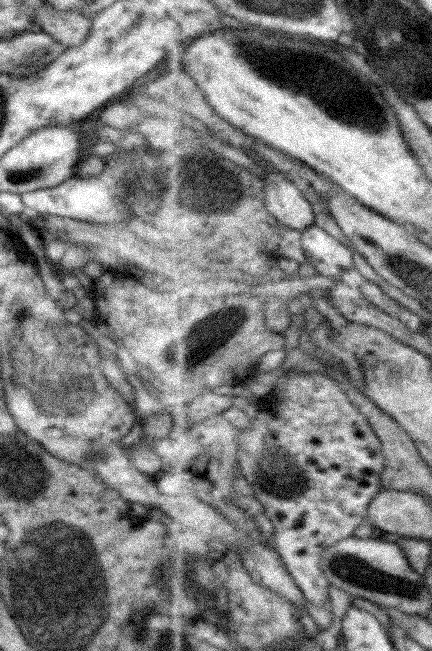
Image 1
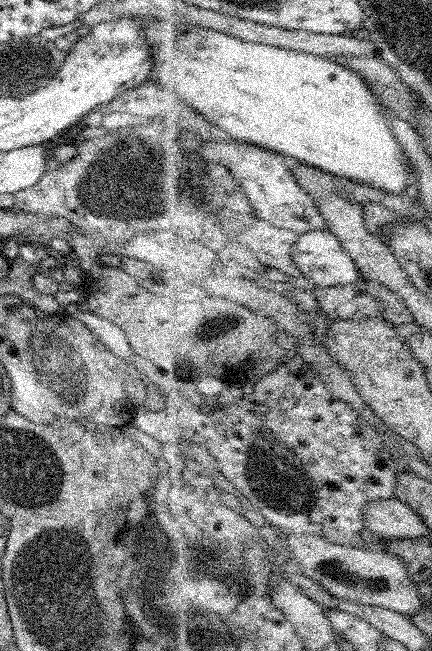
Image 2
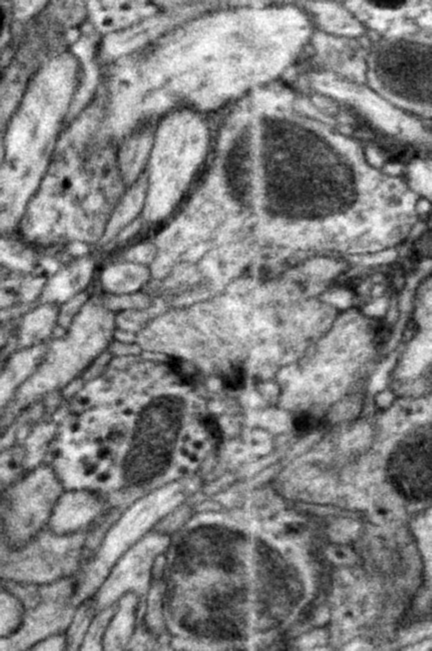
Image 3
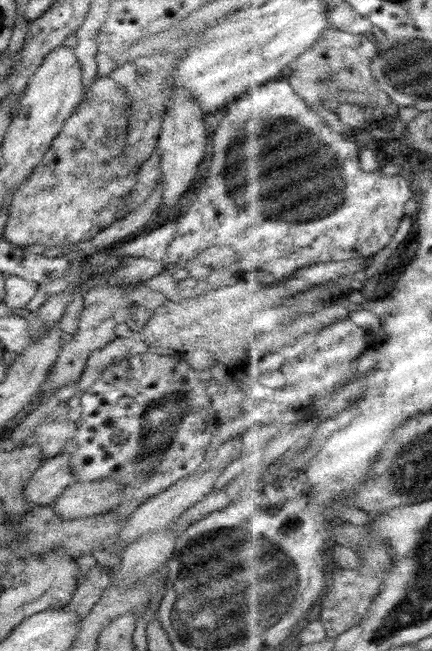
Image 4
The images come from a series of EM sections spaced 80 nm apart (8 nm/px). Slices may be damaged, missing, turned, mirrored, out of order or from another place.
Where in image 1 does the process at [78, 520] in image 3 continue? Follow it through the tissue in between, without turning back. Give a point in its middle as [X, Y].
[403, 513]

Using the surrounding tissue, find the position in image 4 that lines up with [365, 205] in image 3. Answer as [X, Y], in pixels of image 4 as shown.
[353, 209]

